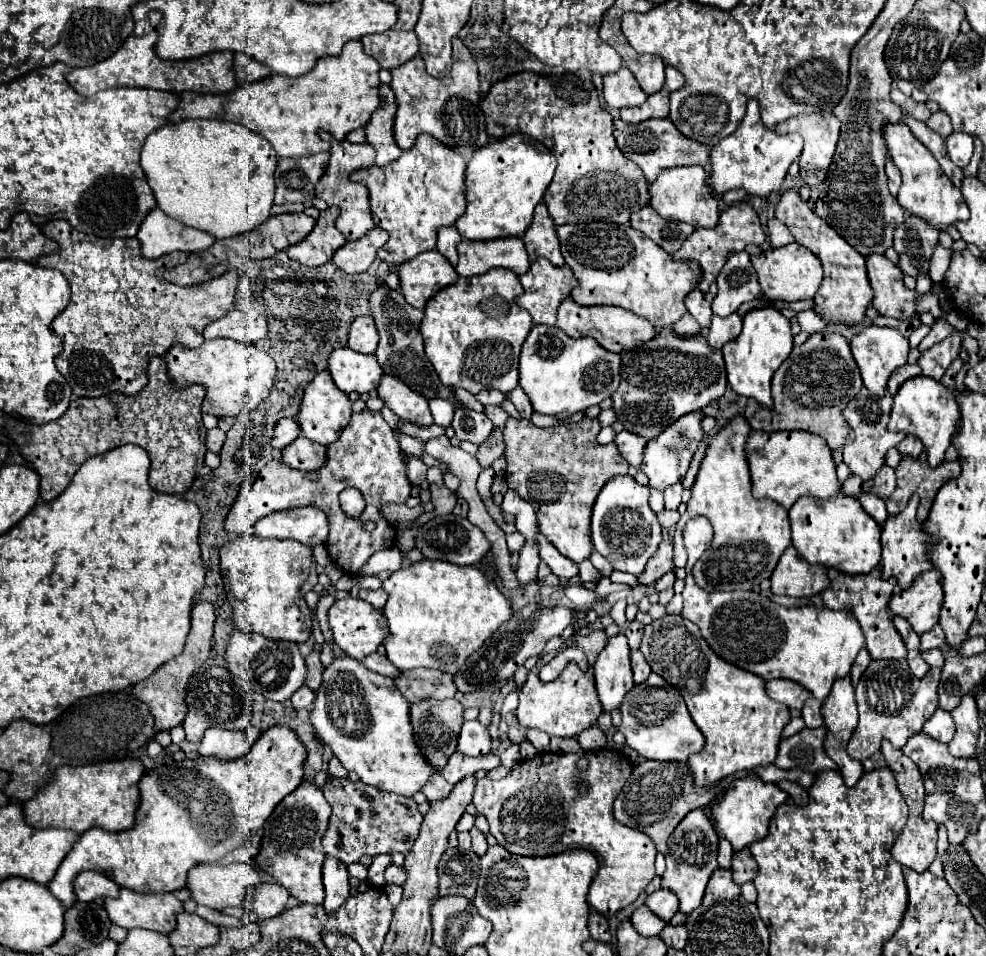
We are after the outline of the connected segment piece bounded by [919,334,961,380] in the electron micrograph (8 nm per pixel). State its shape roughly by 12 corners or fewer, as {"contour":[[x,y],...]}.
{"contour":[[961,334],[921,354],[925,376],[941,380],[959,356]]}

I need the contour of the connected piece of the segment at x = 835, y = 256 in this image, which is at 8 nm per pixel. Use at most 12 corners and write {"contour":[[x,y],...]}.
{"contour":[[797,190],[775,218],[823,264],[815,312],[859,324],[873,300],[865,258]]}

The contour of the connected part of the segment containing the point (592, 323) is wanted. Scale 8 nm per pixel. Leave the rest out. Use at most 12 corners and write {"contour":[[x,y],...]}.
{"contour":[[561,302],[557,326],[617,354],[653,340],[647,320],[617,306]]}

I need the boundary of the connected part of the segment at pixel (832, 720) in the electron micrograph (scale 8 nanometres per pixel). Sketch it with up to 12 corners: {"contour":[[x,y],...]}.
{"contour":[[851,678],[837,680],[823,702],[825,752],[847,786],[863,764],[849,758],[857,726]]}

